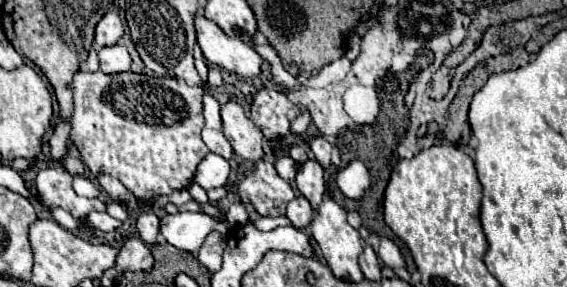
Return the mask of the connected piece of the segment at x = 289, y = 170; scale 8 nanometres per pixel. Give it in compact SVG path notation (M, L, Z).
M279 155L275 159L275 169L277 169L277 173L279 173L281 179L293 181L295 179L295 173L297 173L297 163L289 155Z

